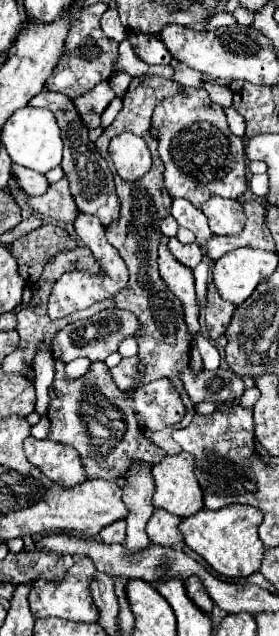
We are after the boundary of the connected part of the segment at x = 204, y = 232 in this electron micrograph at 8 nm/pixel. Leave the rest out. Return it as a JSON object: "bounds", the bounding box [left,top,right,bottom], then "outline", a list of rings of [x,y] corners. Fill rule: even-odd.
{"bounds":[170,198,212,244],"outline":[[[176,198],[172,202],[172,210],[170,214],[176,218],[176,222],[188,230],[194,232],[196,240],[200,244],[204,244],[208,238],[212,238],[212,232],[208,228],[208,218],[196,208],[192,206],[188,200],[182,200],[182,198]]]}

